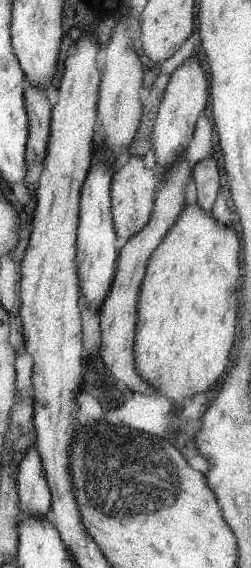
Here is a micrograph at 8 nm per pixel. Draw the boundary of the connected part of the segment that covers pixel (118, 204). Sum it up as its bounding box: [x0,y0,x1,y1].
[113,156,159,239]

